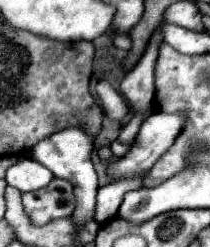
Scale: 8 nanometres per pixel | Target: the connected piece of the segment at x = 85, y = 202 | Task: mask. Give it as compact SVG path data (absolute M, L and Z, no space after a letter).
M67 127L59 133L53 133L47 139L41 139L37 145L33 145L33 149L27 151L27 155L31 155L31 159L39 161L41 165L45 165L47 169L51 169L51 173L55 177L67 179L75 185L75 211L73 211L73 223L77 227L83 227L85 223L89 223L95 215L95 197L97 197L97 173L93 169L91 163L91 151L93 151L93 141L95 137L87 135L81 127Z

